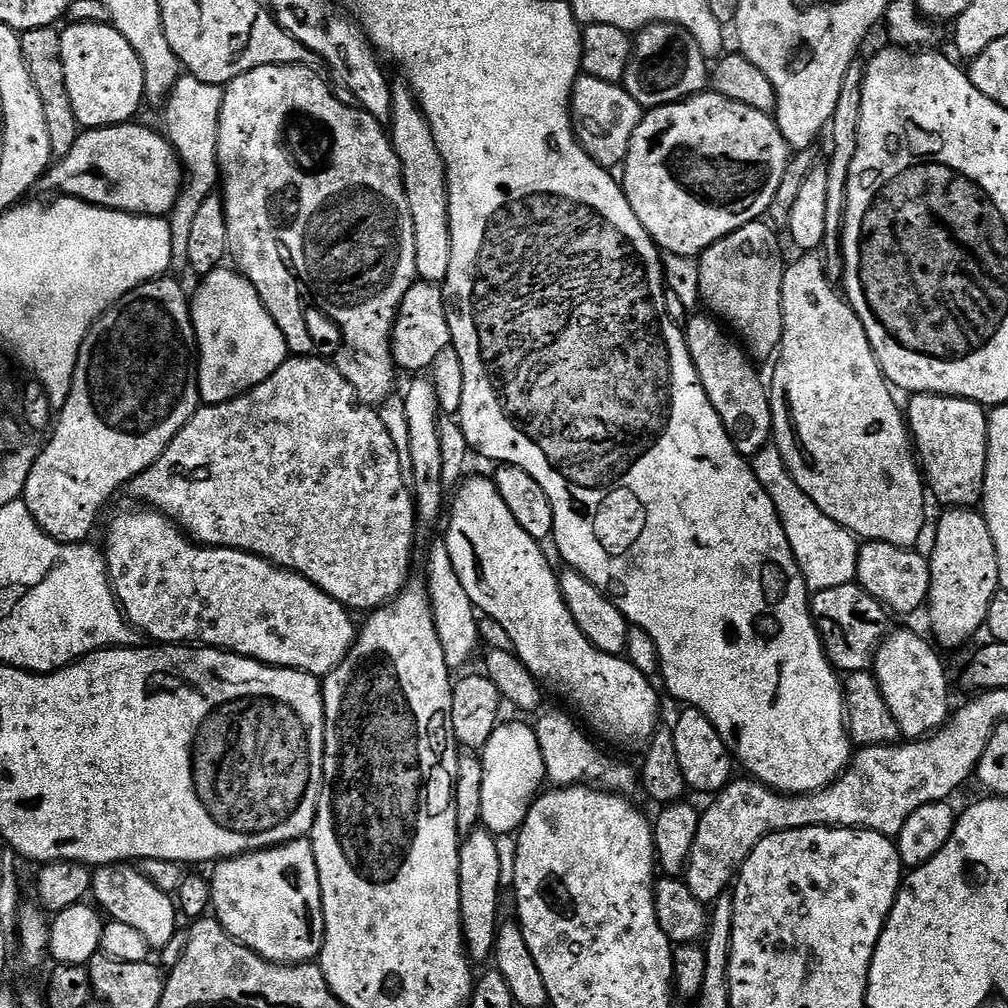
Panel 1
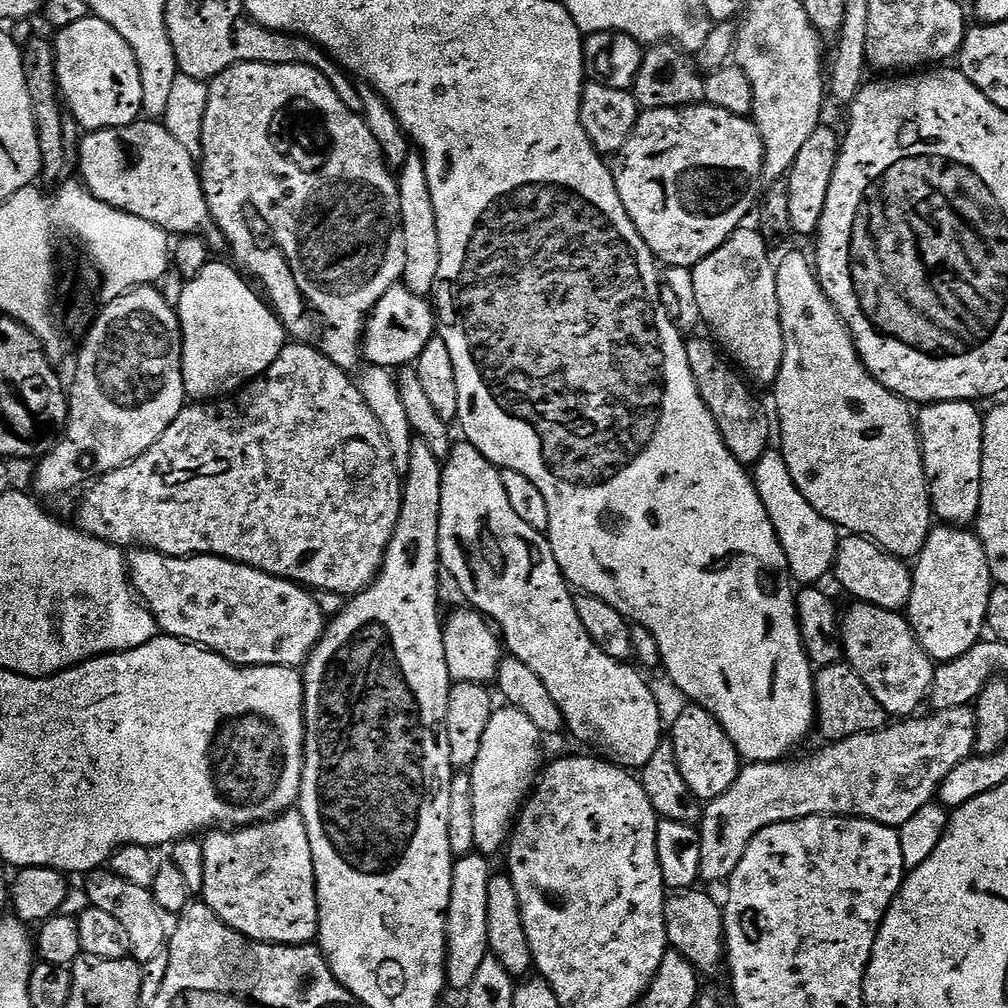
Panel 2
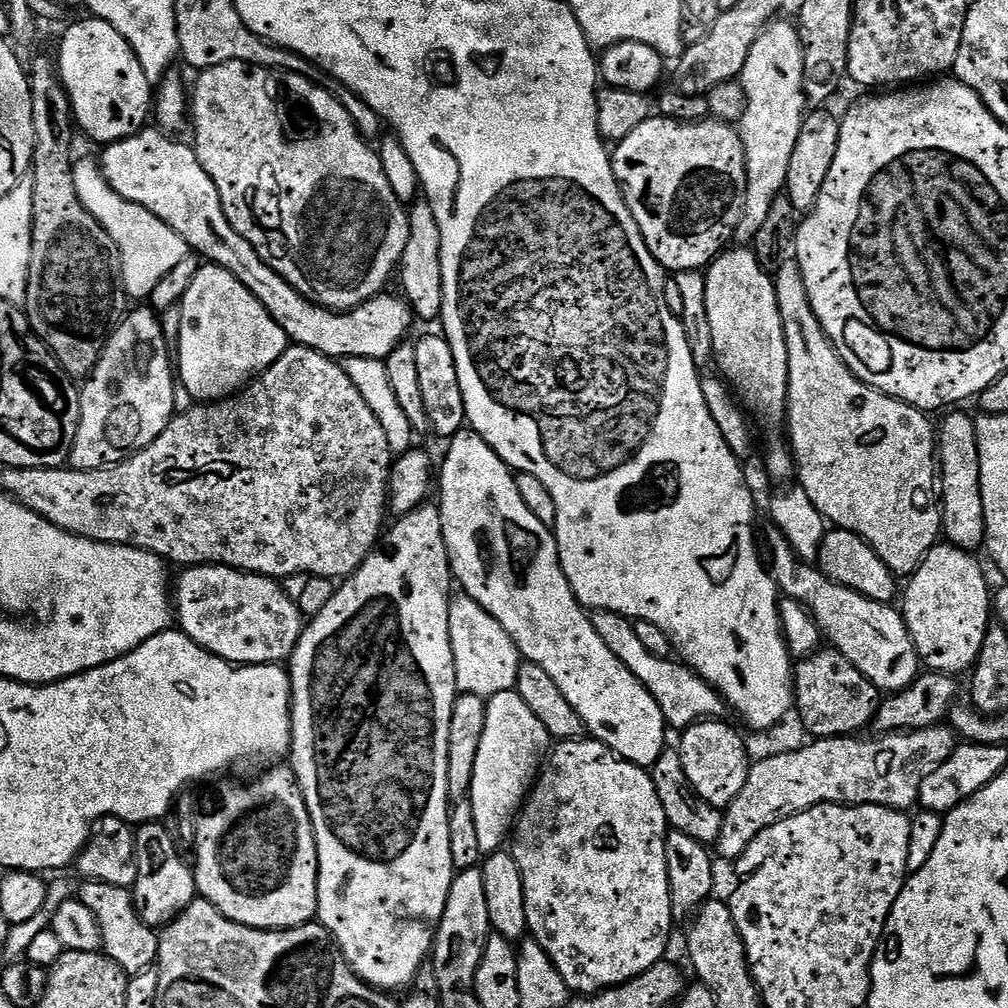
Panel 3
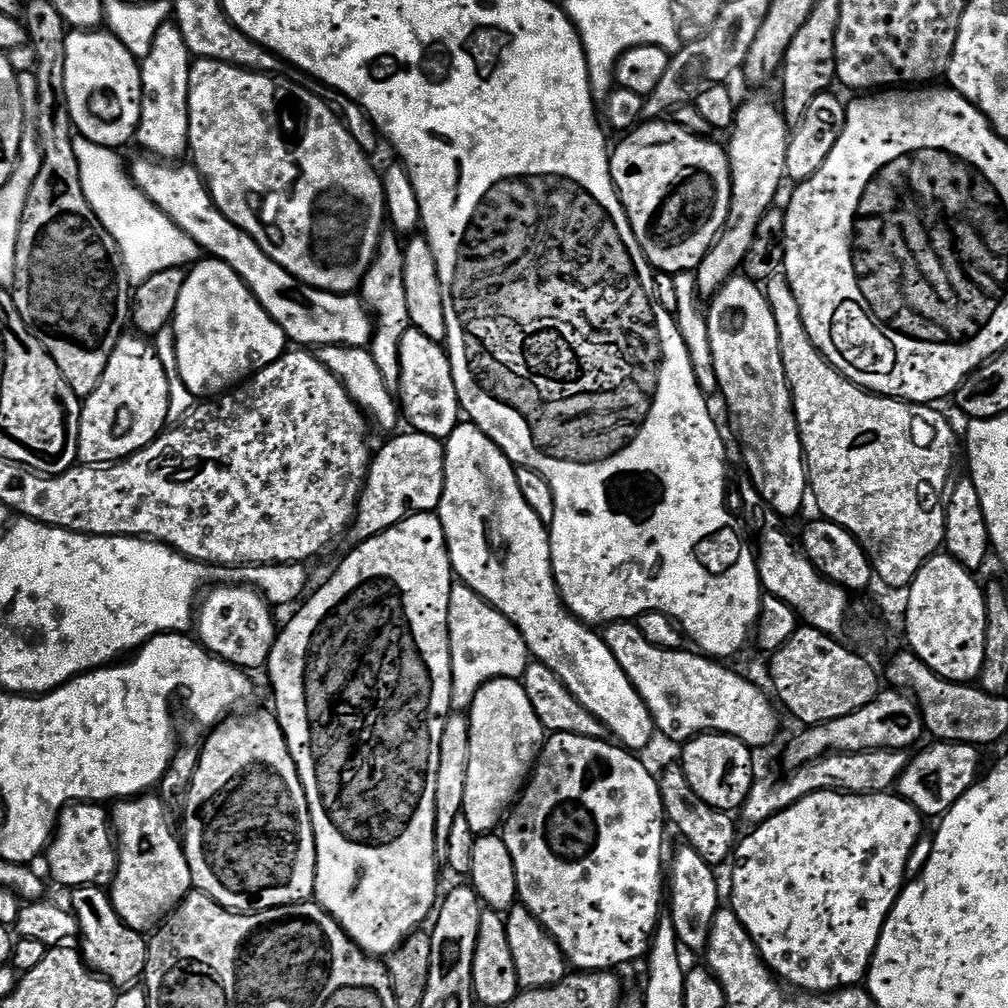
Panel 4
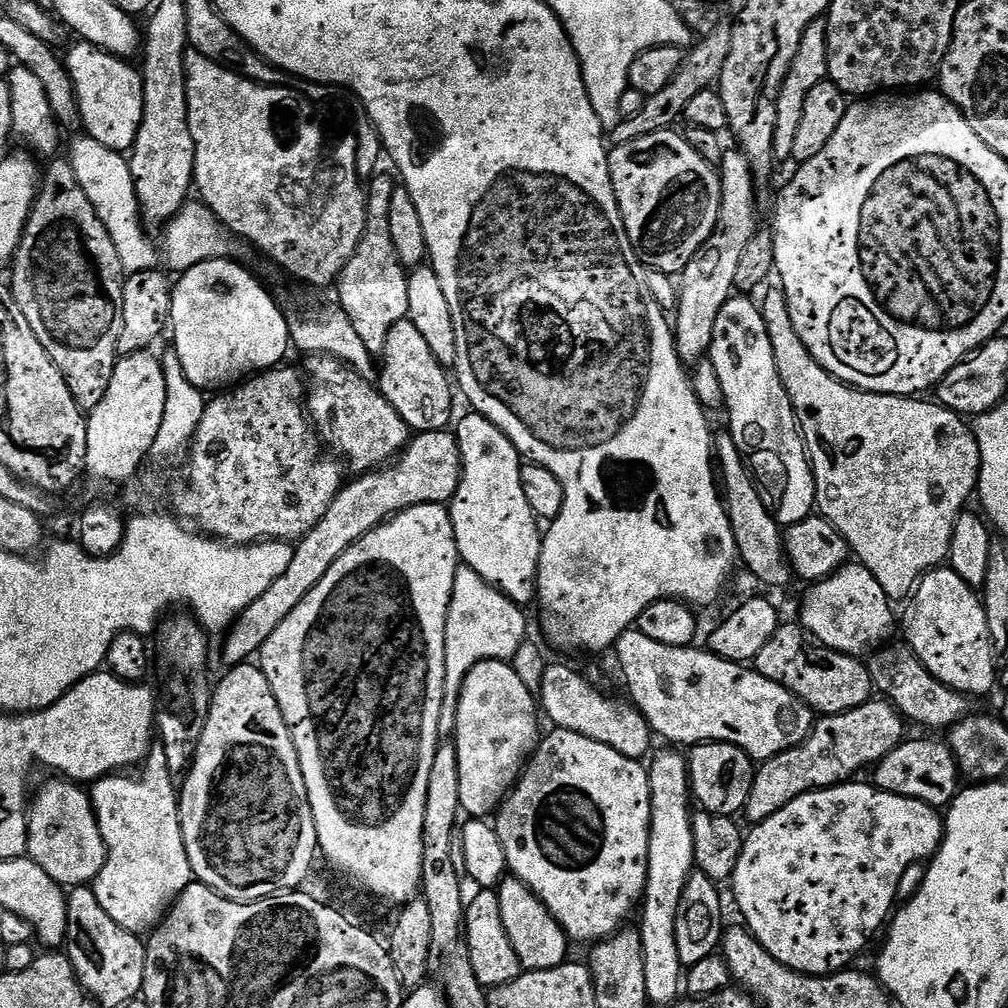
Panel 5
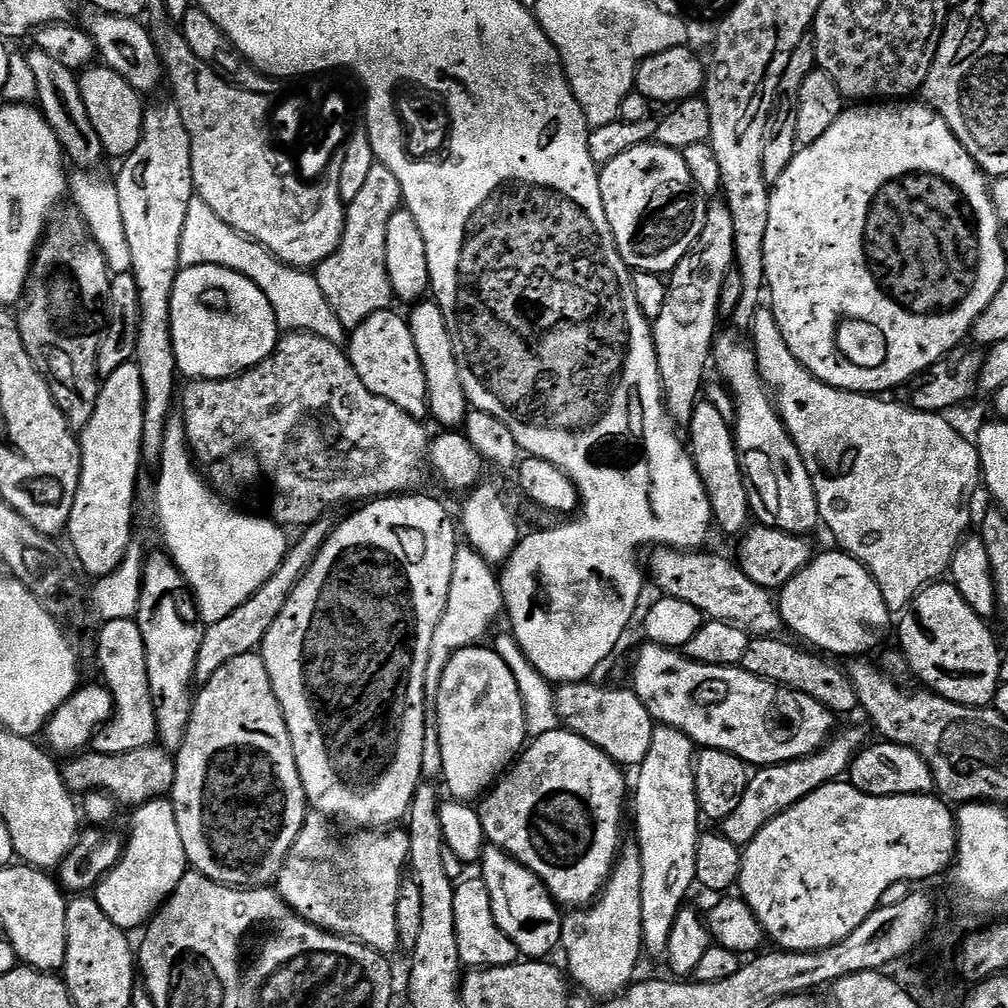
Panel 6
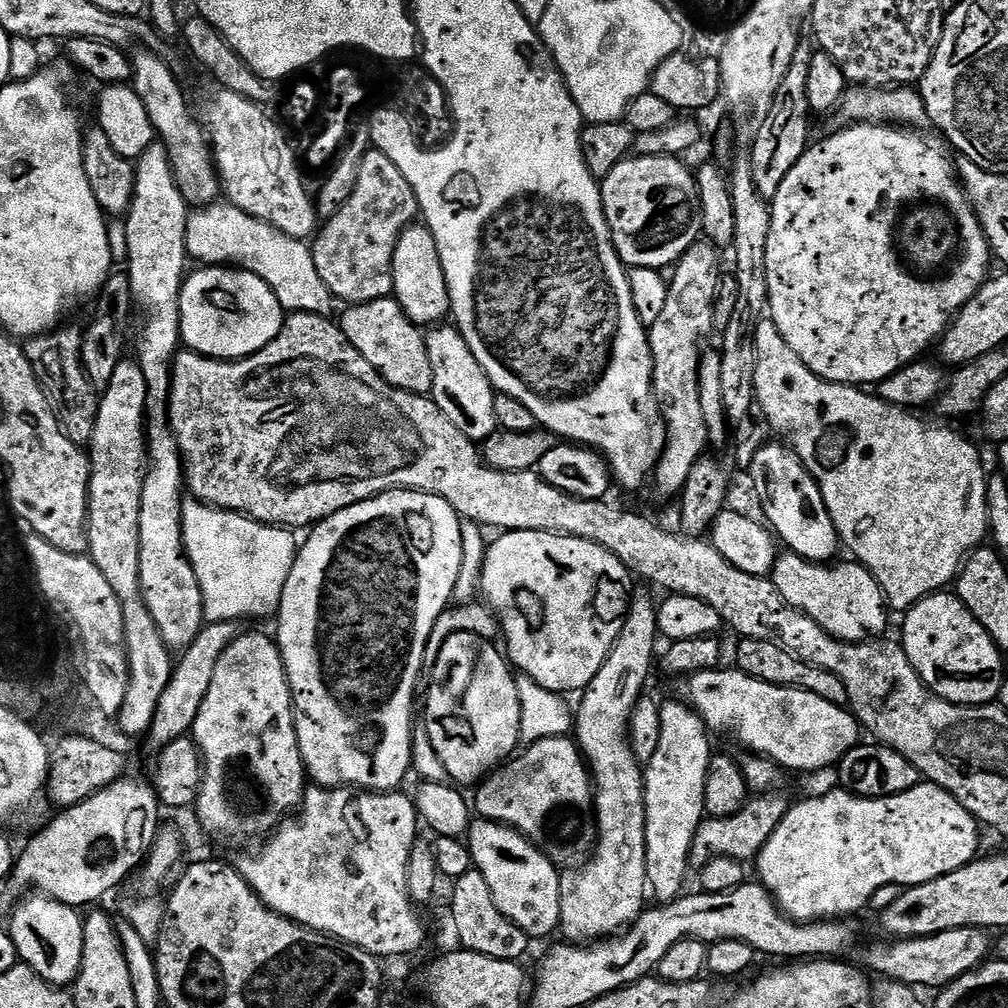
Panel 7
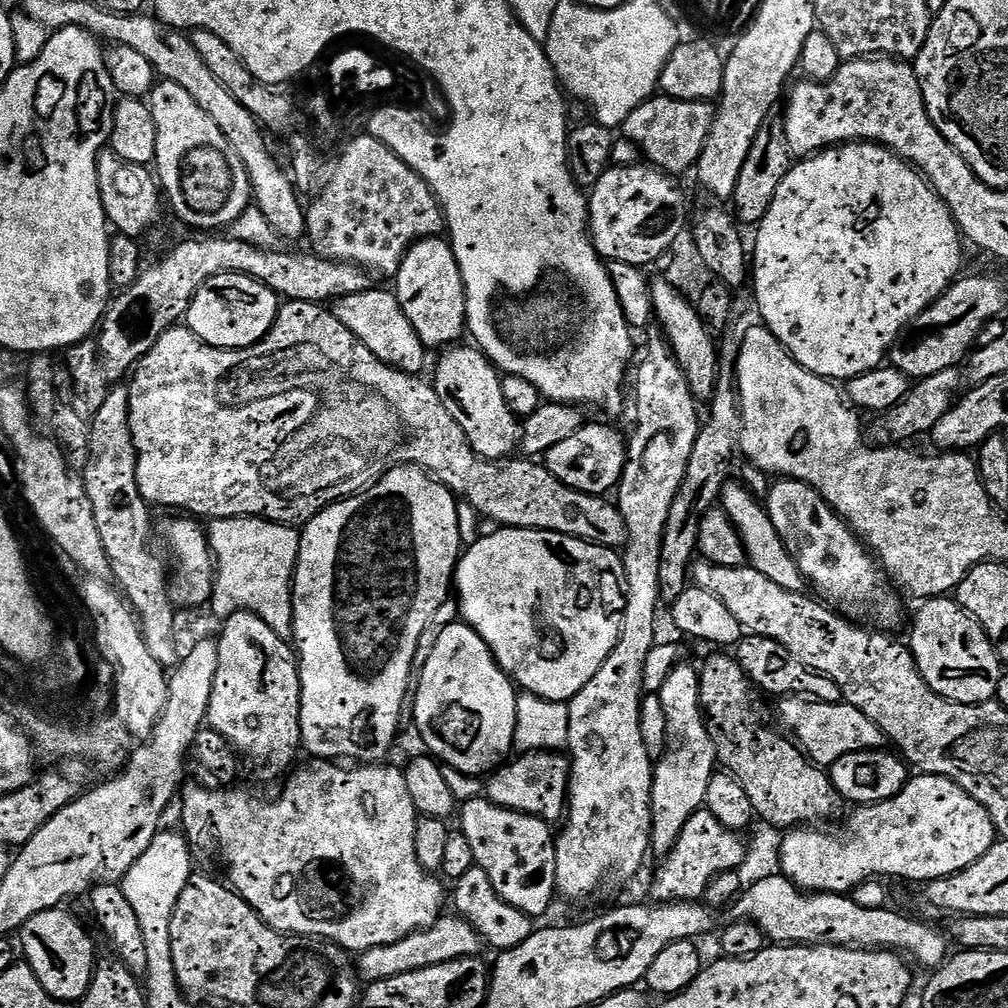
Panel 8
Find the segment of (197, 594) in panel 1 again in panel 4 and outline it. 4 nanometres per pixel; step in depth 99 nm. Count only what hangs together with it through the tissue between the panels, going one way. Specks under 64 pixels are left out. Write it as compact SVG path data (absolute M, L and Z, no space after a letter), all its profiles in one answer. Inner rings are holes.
M239 582L231 583L214 589L208 597L205 595L199 601L198 615L194 620L195 635L198 637L199 643L203 644L209 653L217 656L218 659L224 660L241 670L263 669L267 665L268 655L278 635L278 624L276 628L276 620L272 617L273 605L269 604L257 589L249 588L248 585Z

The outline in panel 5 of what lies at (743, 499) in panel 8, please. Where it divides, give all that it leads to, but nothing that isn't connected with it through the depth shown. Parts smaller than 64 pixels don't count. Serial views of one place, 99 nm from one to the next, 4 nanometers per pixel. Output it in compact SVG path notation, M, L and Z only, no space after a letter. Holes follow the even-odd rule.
M849 562L834 575L815 581L809 588L812 589L804 596L798 620L816 643L848 656L864 658L893 639L892 631L898 628L897 613L896 616L892 613L893 601L889 600L886 590L878 586L878 578L874 578L863 564Z

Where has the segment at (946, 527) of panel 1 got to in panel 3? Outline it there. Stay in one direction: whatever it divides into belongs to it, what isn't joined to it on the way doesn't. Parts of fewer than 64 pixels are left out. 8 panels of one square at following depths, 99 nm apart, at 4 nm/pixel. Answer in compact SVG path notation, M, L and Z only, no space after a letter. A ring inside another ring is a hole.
M947 542L937 543L924 556L924 561L916 567L907 581L908 589L903 589L904 608L902 615L912 635L914 646L918 650L921 661L933 672L945 674L967 673L975 665L978 654L982 650L982 642L986 638L986 630L990 623L990 588L988 580L980 569L977 557L964 552Z

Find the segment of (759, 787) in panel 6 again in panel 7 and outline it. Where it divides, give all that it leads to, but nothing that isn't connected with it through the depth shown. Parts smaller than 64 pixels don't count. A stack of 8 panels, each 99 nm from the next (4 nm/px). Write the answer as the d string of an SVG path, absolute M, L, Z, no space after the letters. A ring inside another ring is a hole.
M776 790L771 794L756 794L745 800L744 805L732 816L701 820L692 843L691 867L699 870L706 866L706 862L719 856L734 858L741 862L755 861L762 846L766 846L770 834L778 830L782 818L790 807L790 800L787 800L782 793L783 791Z

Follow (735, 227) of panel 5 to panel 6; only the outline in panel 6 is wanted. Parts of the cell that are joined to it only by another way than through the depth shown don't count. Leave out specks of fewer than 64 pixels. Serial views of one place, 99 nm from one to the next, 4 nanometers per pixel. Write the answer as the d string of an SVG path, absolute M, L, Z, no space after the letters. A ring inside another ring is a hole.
M720 202L720 204L713 203L709 207L708 213L706 214L706 226L702 226L702 234L698 238L696 245L689 250L682 258L682 262L678 262L678 266L673 268L670 273L670 279L667 281L668 286L668 297L666 302L662 306L662 314L658 314L658 318L655 320L653 325L653 335L656 337L656 352L659 354L660 372L663 374L663 382L665 388L665 399L669 406L669 411L677 421L684 420L684 422L691 421L697 407L698 401L701 399L702 393L706 388L706 379L704 375L708 372L708 364L713 363L714 360L714 345L718 335L718 327L716 328L716 320L721 319L720 315L720 295L724 292L724 283L728 277L729 272L733 271L736 262L736 242L734 232L734 218L732 217L732 211L728 209L727 203Z

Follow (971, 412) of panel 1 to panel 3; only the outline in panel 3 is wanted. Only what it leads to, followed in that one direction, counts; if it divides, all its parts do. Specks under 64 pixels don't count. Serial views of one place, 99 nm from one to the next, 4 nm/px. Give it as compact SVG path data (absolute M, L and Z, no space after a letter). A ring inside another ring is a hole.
M952 410L938 424L938 507L940 509L940 527L942 536L955 548L975 553L976 548L983 549L986 541L986 510L982 506L982 482L980 481L980 455L976 441L976 420L968 417L964 410Z

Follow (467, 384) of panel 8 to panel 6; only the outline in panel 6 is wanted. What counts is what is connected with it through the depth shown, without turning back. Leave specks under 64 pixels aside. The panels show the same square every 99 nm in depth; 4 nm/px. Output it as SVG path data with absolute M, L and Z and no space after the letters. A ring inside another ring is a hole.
M417 303L413 307L417 308L413 310L412 316L407 317L407 322L412 328L415 345L418 346L418 352L427 372L430 412L433 417L436 415L442 423L448 424L444 426L460 426L465 423L470 407L468 408L468 396L464 393L464 380L460 377L460 364L456 361L458 340L450 327L449 313L439 303L436 303L437 305L424 303Z

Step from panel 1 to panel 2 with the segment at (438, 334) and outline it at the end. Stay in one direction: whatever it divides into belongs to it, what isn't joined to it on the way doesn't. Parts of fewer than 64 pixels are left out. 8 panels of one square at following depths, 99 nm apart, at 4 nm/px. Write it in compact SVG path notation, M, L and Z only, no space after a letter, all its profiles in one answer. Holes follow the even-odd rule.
M403 283L394 285L372 307L372 315L364 325L362 356L369 365L397 370L403 364L411 365L426 350L438 332L438 317L427 299L405 288Z

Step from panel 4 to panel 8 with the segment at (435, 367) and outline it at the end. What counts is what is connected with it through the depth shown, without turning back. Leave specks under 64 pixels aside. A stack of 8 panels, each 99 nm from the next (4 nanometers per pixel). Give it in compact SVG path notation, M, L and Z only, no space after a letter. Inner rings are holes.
M369 286L365 292L339 297L330 310L338 322L342 322L342 326L346 326L346 330L350 330L350 334L354 334L354 338L362 342L362 346L366 346L366 350L373 352L379 360L403 372L423 373L425 346L418 338L414 326L410 326L410 318L406 318L395 291L383 292L376 286Z

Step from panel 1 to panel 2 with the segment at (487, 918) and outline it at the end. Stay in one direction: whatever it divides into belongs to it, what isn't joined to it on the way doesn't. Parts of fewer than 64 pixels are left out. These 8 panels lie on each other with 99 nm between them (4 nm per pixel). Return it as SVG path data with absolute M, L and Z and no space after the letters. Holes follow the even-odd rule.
M479 854L461 856L452 866L452 893L448 907L448 967L446 980L460 990L474 982L478 966L490 955L486 930L486 897L494 875L489 861Z

